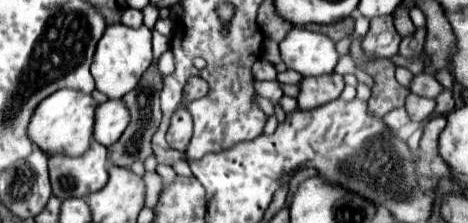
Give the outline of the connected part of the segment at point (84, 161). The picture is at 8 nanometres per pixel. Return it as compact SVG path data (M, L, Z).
M94 141L80 157L56 153L48 161L48 171L52 193L58 199L86 197L108 181L108 147Z

